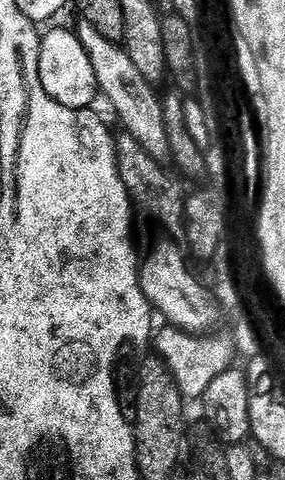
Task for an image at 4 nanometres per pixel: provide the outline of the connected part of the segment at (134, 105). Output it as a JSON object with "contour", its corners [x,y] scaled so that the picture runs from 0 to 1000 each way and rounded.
{"contour":[[[284,42],[263,54],[270,79],[291,92],[305,117],[319,125],[319,142],[333,142],[333,167],[344,190],[358,198],[382,202],[382,213],[396,219],[396,229],[411,235],[418,252],[439,260],[435,273],[463,281],[519,321],[565,333],[589,323],[593,302],[586,300],[586,267],[572,267],[572,225],[579,215],[568,198],[551,198],[554,181],[474,142],[460,127],[460,117],[439,106],[435,94],[418,88],[375,83],[333,50]]]}

